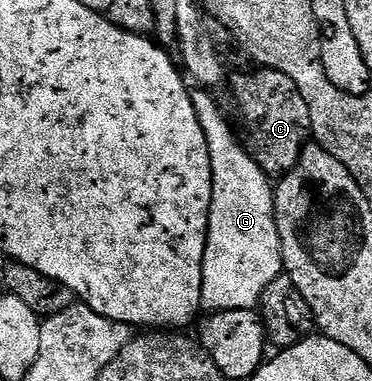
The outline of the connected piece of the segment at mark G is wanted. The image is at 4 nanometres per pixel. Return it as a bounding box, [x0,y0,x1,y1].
[191,90,284,313]

